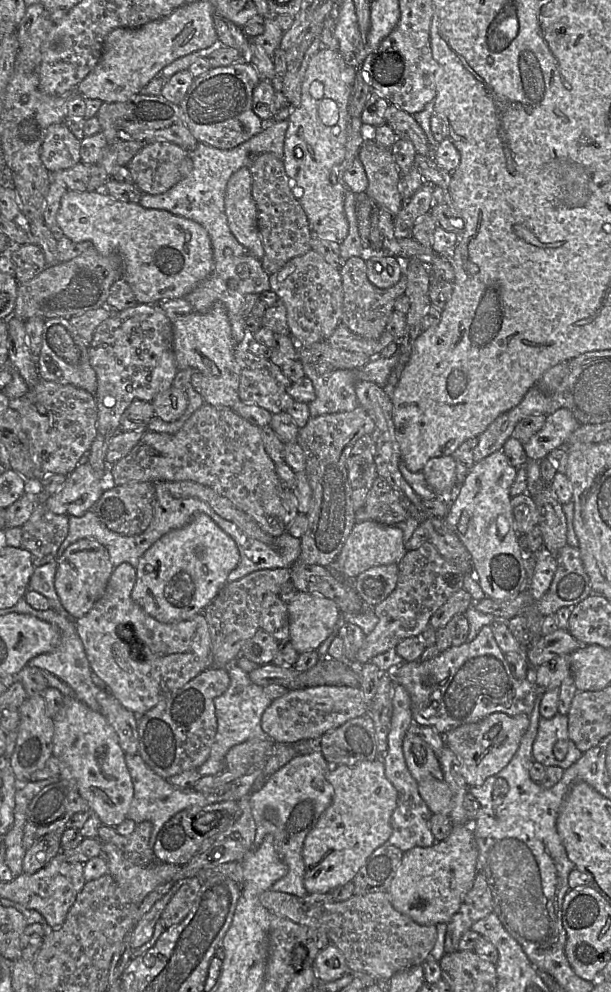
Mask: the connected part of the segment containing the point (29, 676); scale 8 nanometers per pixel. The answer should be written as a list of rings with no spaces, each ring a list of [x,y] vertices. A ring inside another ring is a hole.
[[[24,666],[20,672],[14,675],[14,680],[23,685],[27,697],[43,693],[45,689],[51,687],[58,689],[64,697],[75,697],[74,690],[69,685],[38,667]]]

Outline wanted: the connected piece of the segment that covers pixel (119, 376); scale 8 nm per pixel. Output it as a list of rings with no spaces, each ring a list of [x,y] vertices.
[[[136,304],[105,319],[94,331],[88,349],[88,357],[97,377],[94,394],[97,407],[96,437],[90,447],[88,463],[94,471],[105,471],[108,467],[105,456],[112,437],[119,432],[120,418],[133,400],[152,402],[161,392],[172,386],[177,368],[173,353],[173,323],[156,305]]]

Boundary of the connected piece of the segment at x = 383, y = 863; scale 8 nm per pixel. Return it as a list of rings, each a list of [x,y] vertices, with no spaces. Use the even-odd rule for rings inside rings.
[[[386,842],[374,850],[354,879],[354,894],[386,892],[401,862],[403,852]]]

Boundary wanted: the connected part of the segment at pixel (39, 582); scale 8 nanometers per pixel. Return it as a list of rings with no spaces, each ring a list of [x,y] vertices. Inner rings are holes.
[[[55,560],[49,563],[35,567],[28,583],[28,591],[35,591],[47,598],[50,609],[53,609],[61,616],[72,619],[72,616],[63,608],[60,599],[54,587],[54,577],[57,570]]]

